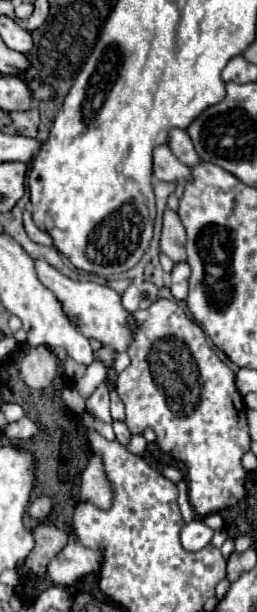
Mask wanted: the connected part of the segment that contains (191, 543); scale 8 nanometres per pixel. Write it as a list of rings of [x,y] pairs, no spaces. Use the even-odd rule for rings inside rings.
[[[196,518],[196,520],[188,522],[188,524],[184,524],[184,528],[180,532],[180,542],[182,542],[184,550],[198,552],[198,550],[202,550],[204,546],[210,544],[212,534],[214,534],[214,530],[208,528],[202,520]]]

